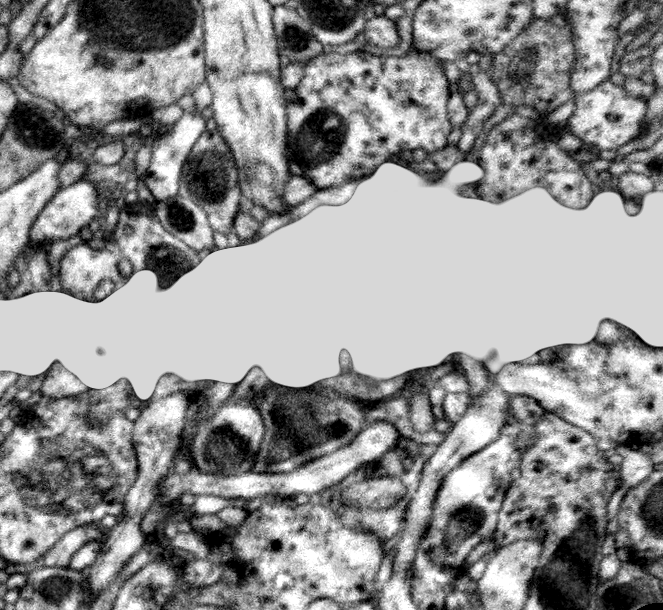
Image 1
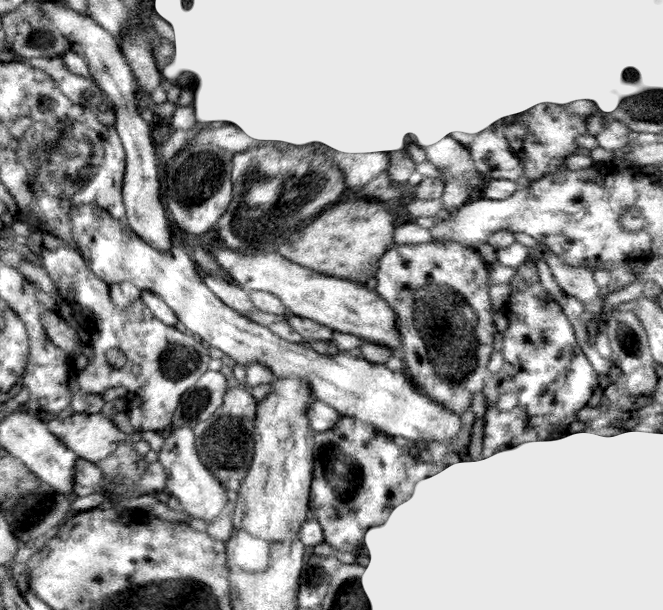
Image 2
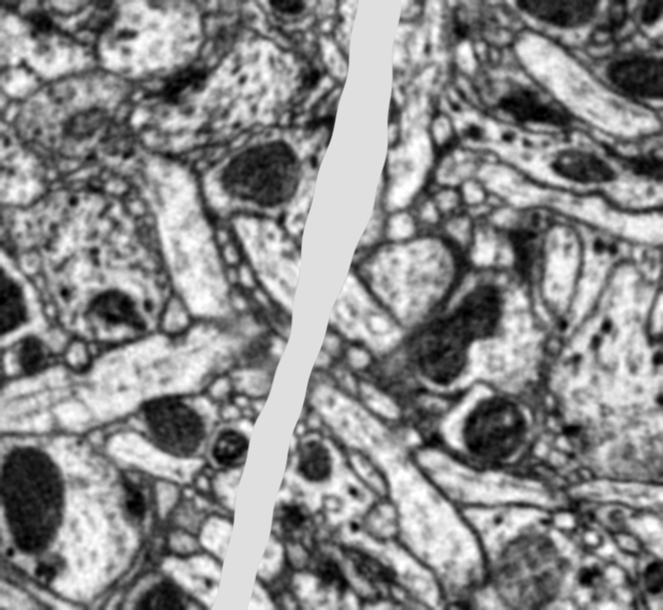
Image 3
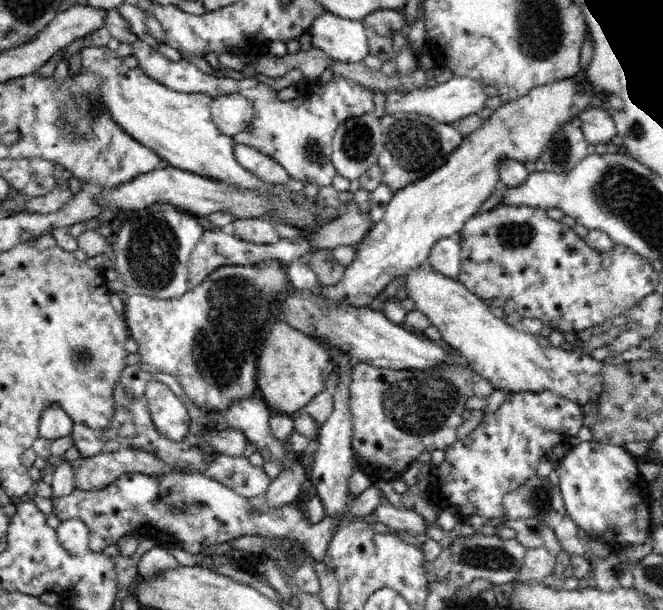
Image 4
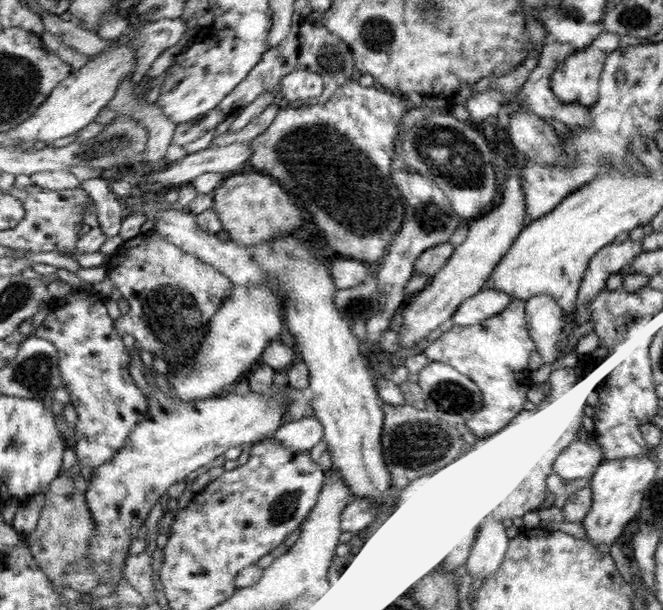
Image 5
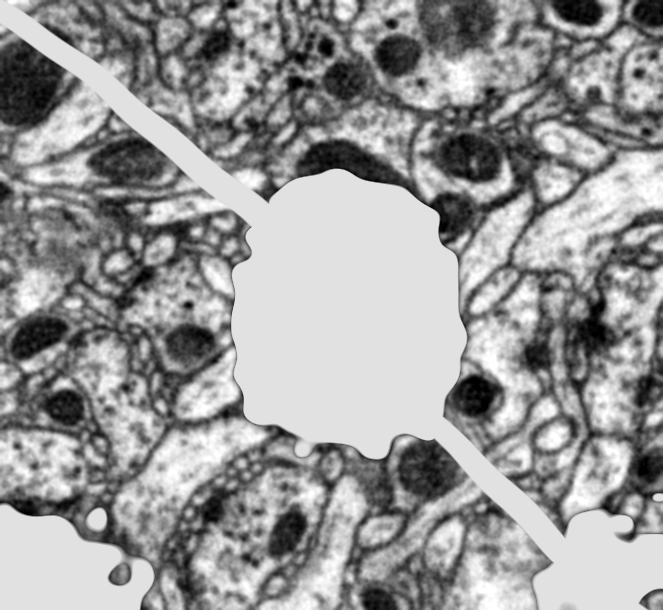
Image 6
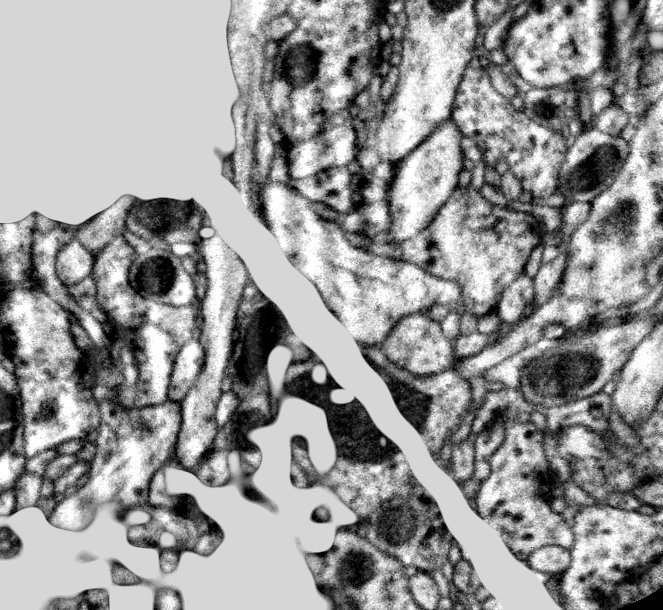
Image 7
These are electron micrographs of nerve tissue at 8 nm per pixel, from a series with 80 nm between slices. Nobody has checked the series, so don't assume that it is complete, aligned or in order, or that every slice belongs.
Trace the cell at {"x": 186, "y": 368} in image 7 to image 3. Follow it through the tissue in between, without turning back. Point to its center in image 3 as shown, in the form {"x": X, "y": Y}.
{"x": 369, "y": 477}

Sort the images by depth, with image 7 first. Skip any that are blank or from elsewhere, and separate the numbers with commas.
7, 6, 5, 4, 3, 2, 1

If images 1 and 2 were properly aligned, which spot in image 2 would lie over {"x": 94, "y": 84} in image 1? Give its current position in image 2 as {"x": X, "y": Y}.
{"x": 94, "y": 550}

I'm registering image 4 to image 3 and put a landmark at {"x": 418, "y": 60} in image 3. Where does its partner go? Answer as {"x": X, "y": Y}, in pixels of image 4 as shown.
{"x": 352, "y": 562}

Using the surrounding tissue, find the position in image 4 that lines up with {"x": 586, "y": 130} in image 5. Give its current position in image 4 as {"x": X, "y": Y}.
{"x": 66, "y": 148}

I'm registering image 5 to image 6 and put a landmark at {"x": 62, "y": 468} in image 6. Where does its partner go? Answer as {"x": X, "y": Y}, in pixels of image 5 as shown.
{"x": 30, "y": 444}

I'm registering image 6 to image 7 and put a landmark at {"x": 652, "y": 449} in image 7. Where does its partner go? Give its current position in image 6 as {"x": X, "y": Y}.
{"x": 108, "y": 40}

